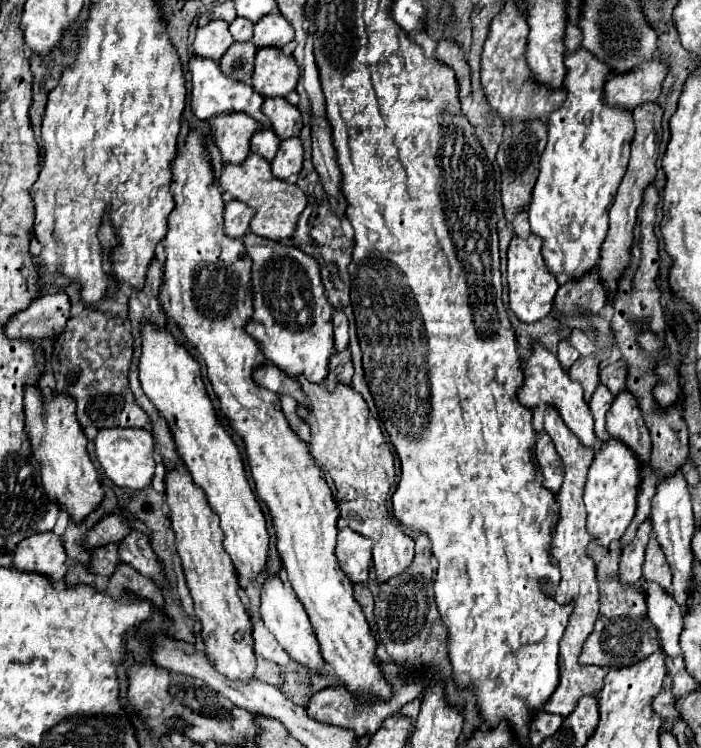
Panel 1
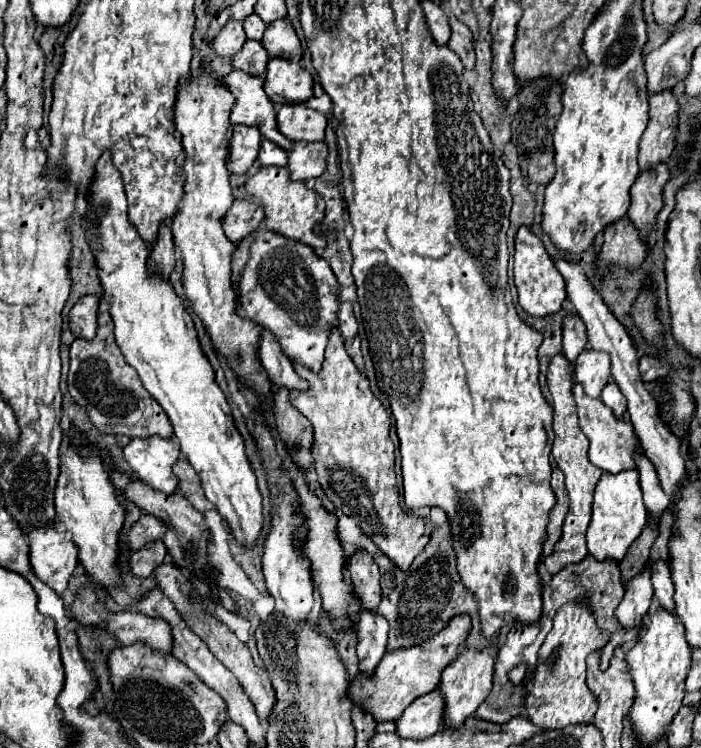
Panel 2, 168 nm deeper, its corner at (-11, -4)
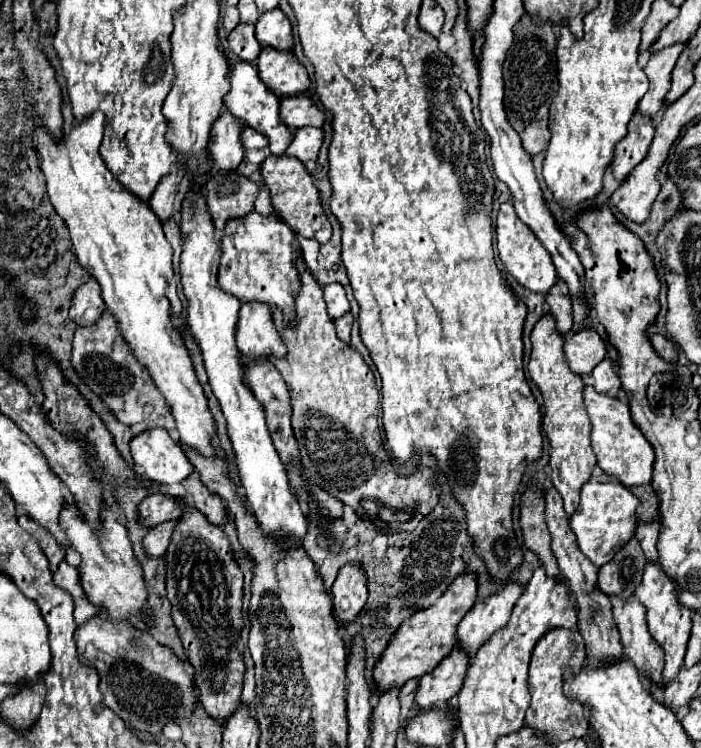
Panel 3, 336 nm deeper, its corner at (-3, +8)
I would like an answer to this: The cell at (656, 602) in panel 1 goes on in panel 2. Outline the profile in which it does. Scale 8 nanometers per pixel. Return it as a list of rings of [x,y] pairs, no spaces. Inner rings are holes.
[[[651,560],[651,582],[655,590],[655,600],[669,612],[675,610],[673,604],[673,580],[669,574],[669,566],[663,560]]]

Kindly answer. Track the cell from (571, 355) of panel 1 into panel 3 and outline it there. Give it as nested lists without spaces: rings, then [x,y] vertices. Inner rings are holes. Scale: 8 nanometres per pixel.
[[[559,280],[557,286],[551,288],[551,292],[545,296],[545,300],[549,304],[549,314],[555,318],[557,330],[563,336],[567,336],[573,330],[573,304],[571,304],[567,284],[563,284],[563,280]]]

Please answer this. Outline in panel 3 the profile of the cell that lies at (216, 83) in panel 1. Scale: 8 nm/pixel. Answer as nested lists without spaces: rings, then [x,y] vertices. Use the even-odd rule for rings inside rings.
[[[241,60],[241,62],[237,62],[233,66],[233,70],[231,70],[231,90],[225,96],[225,106],[233,116],[241,118],[249,128],[255,128],[257,132],[261,132],[263,136],[269,138],[271,154],[279,156],[279,154],[283,154],[287,150],[293,134],[279,120],[279,98],[273,92],[269,92],[269,88],[259,80],[255,64]]]

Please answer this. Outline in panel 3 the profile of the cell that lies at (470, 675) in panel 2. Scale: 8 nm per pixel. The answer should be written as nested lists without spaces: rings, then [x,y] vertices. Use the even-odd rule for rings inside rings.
[[[511,582],[483,604],[475,604],[457,626],[457,646],[465,654],[475,654],[479,646],[491,638],[491,634],[507,624],[515,600],[521,596],[521,592],[521,584]]]

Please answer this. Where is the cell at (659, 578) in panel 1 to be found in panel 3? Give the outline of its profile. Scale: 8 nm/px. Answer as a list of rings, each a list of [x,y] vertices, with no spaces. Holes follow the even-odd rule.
[[[651,484],[635,486],[631,490],[641,500],[641,504],[637,508],[637,520],[639,522],[645,522],[645,524],[657,520],[657,516],[659,516],[659,498],[657,498],[655,490],[651,488]]]

